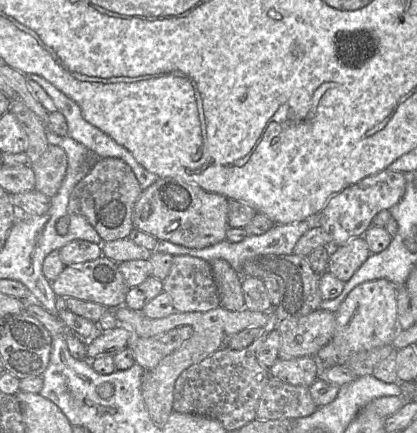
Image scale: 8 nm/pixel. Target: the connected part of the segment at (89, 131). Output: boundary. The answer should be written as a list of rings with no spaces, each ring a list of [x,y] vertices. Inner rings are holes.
[[[24,75],[42,87],[53,101],[57,111],[66,119],[68,136],[82,143],[89,149],[91,155],[94,155],[97,159],[114,157],[124,161],[132,169],[142,190],[156,182],[159,178],[156,174],[147,171],[134,159],[125,147],[119,145],[105,132],[87,122],[82,117],[78,106],[61,91],[39,75]]]

